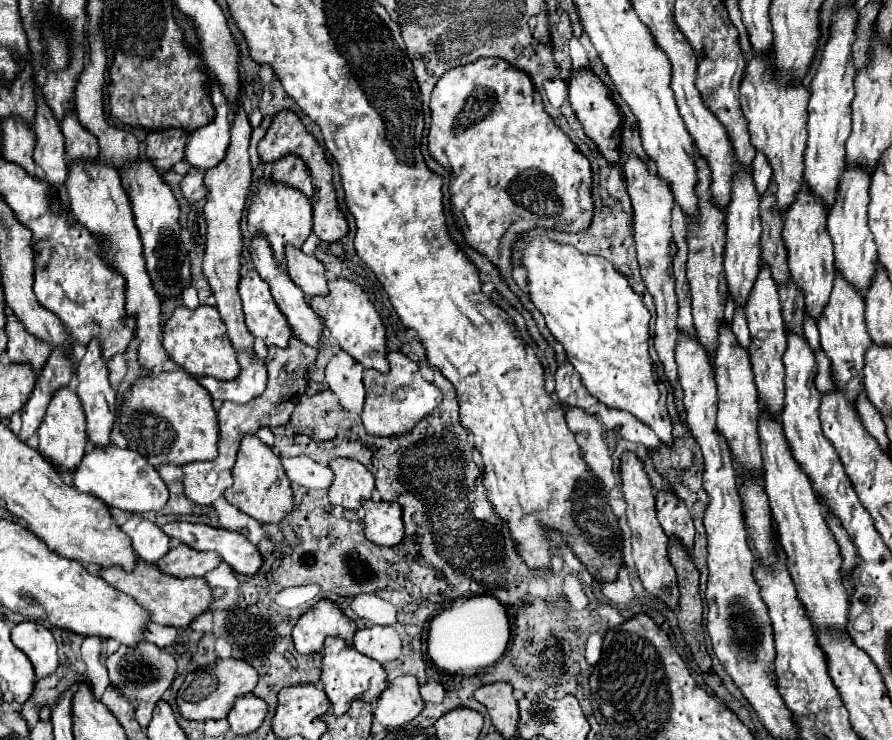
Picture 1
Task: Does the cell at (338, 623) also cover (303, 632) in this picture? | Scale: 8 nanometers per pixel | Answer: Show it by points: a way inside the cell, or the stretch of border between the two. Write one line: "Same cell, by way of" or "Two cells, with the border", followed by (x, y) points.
Same cell, by way of (320, 624)

